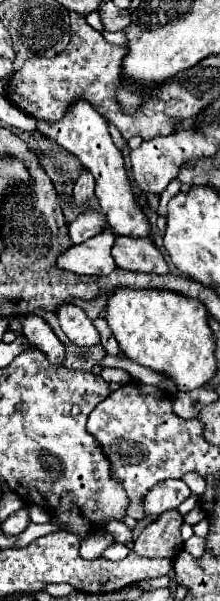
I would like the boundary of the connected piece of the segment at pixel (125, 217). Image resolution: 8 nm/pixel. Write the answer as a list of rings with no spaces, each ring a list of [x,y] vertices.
[[[83,99],[73,101],[71,107],[67,109],[67,113],[63,115],[63,119],[59,119],[59,121],[37,119],[37,129],[43,135],[55,139],[59,145],[63,145],[73,155],[77,155],[81,165],[95,177],[95,195],[99,199],[103,213],[107,215],[109,225],[113,227],[113,231],[117,235],[129,235],[129,237],[143,237],[145,235],[145,237],[149,237],[151,225],[149,225],[147,217],[143,215],[143,211],[135,205],[121,151],[115,147],[105,119],[97,113],[97,109],[91,103],[87,103]]]

